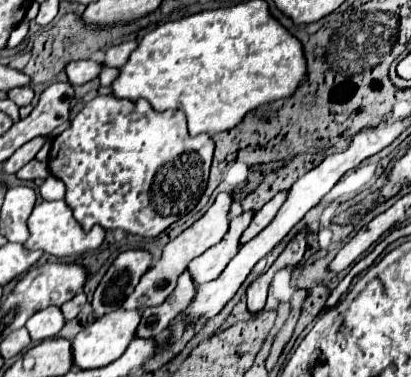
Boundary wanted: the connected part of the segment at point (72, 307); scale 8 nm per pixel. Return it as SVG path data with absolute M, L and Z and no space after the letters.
M78 292L72 300L68 300L68 302L62 306L66 320L76 318L76 316L78 316L78 312L82 310L82 306L84 306L84 304L86 304L86 294L84 294L84 292Z

